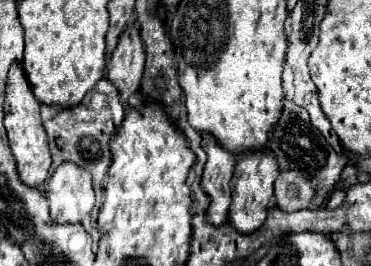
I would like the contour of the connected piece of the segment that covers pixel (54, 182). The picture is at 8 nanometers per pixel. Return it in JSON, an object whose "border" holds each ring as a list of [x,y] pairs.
{"border":[[[61,163],[55,169],[45,195],[49,199],[51,219],[59,225],[87,221],[95,205],[91,175],[75,163]]]}

